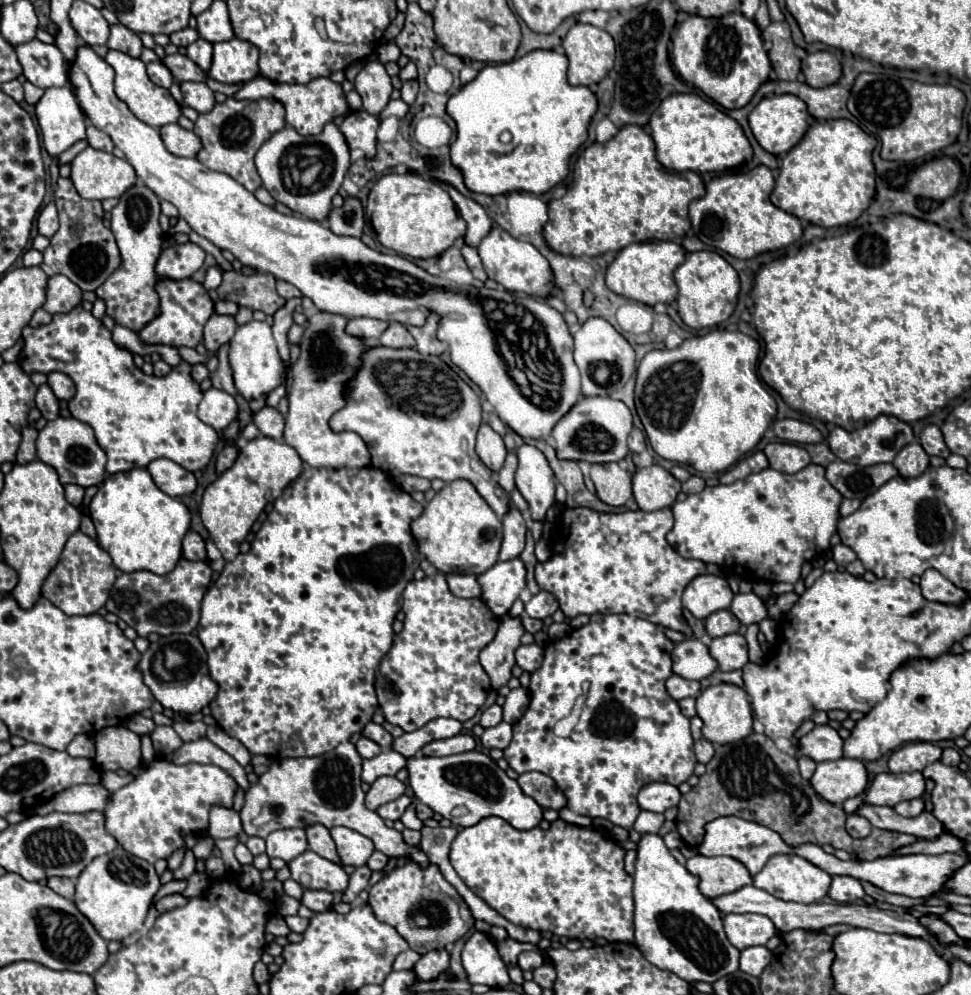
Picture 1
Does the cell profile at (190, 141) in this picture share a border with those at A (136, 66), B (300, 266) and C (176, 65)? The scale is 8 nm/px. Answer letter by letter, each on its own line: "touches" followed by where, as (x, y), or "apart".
A: touches (168, 124)
B: touches (169, 150)
C: apart

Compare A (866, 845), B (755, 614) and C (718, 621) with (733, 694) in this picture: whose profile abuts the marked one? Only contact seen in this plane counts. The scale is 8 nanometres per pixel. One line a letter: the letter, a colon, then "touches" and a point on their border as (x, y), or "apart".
A: touches (735, 741)
B: apart
C: apart

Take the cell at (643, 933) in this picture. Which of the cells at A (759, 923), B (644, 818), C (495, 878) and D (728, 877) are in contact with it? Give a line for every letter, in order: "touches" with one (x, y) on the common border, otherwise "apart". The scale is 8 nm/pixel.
A: touches (727, 937)
B: touches (649, 833)
C: touches (634, 907)
D: touches (699, 882)

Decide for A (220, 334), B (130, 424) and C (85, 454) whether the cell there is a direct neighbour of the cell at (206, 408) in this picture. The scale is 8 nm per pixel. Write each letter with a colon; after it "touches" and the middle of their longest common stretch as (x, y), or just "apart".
A: apart
B: touches (202, 420)
C: apart

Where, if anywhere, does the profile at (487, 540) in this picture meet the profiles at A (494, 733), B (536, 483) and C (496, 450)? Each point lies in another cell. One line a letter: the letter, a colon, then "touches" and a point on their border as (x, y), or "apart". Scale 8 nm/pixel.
A: apart
B: apart
C: apart

